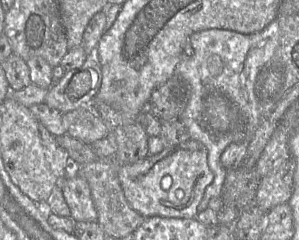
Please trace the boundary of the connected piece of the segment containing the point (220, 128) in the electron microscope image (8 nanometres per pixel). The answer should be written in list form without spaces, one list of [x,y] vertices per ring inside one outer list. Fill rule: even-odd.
[[[273,20],[263,30],[253,34],[241,34],[226,29],[206,29],[198,31],[189,37],[192,41],[194,54],[185,56],[183,52],[176,67],[176,73],[185,78],[191,87],[188,104],[180,114],[179,119],[186,127],[189,138],[202,143],[208,152],[209,168],[213,172],[213,180],[205,189],[205,193],[198,205],[197,211],[208,208],[210,199],[221,196],[227,170],[221,164],[221,155],[231,144],[250,140],[259,123],[258,102],[254,92],[255,81],[260,68],[273,56],[279,41],[280,27],[277,20]]]

